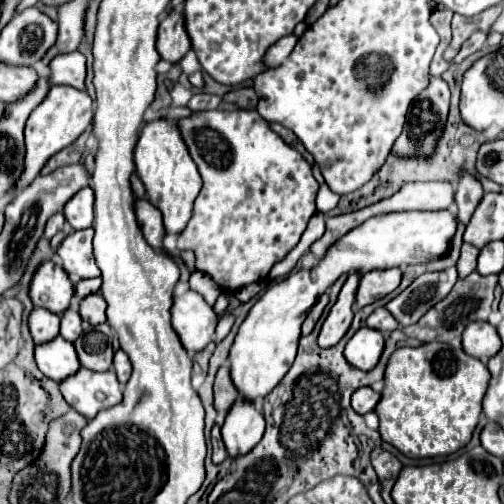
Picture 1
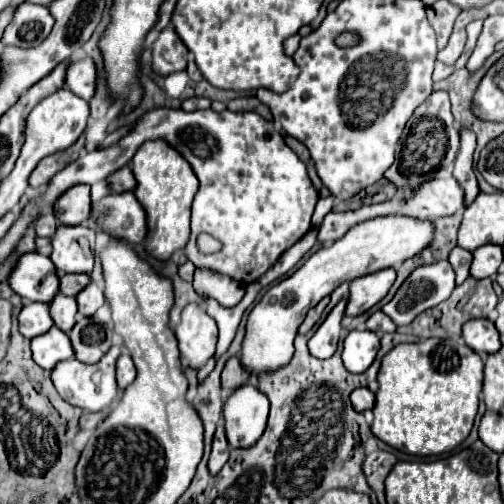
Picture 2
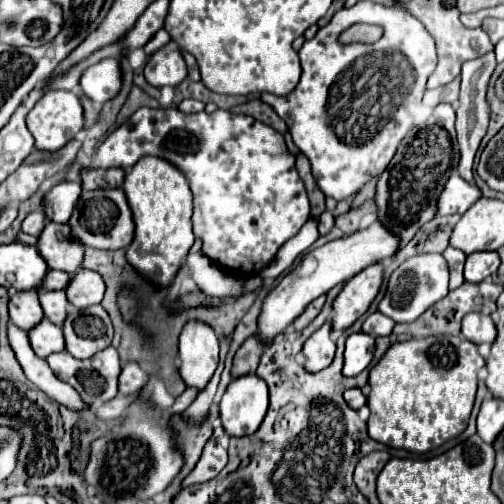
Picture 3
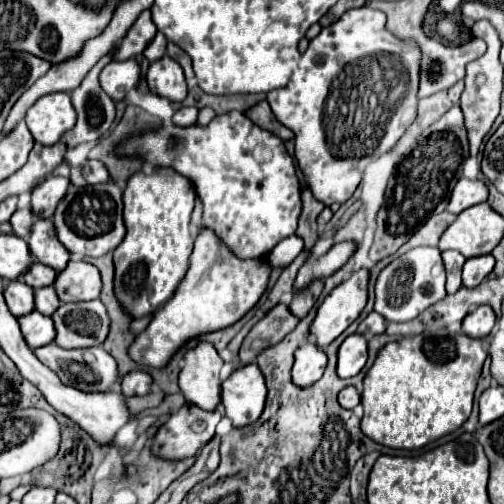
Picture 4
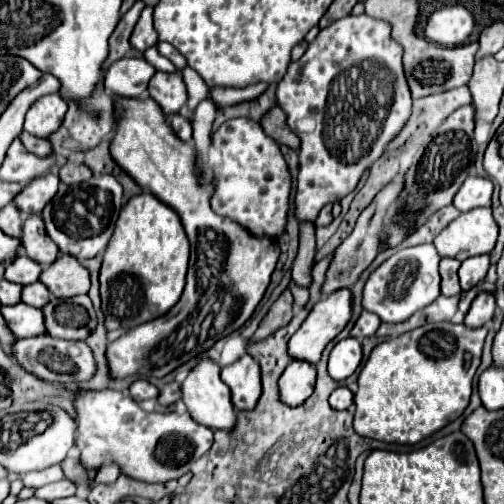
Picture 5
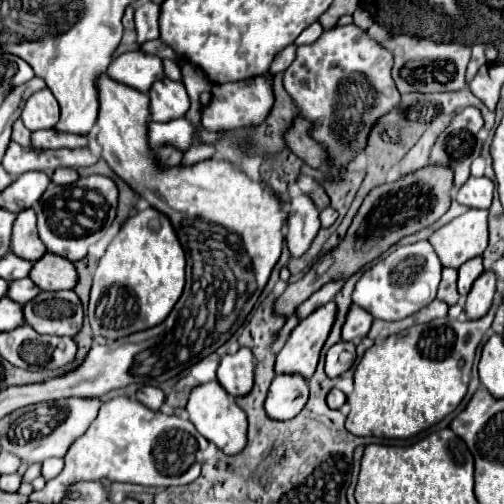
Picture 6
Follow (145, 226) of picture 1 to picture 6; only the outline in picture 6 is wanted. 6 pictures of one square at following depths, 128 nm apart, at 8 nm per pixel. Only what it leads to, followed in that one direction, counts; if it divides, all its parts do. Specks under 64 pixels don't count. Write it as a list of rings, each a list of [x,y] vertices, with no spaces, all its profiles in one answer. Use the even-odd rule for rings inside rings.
[[[106,176],[78,178],[74,184],[50,184],[36,206],[38,234],[46,250],[68,258],[70,262],[82,260],[92,244],[96,244],[104,230],[110,228],[118,204],[118,188]]]

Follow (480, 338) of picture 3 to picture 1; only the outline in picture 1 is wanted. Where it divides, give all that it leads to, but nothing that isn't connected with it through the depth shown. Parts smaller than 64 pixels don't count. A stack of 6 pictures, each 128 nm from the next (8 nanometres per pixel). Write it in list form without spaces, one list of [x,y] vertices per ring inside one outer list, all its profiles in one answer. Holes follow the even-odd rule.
[[[472,322],[466,326],[466,330],[462,334],[462,346],[464,346],[466,354],[480,358],[480,360],[488,360],[496,352],[500,352],[502,342],[500,342],[500,336],[492,324]]]

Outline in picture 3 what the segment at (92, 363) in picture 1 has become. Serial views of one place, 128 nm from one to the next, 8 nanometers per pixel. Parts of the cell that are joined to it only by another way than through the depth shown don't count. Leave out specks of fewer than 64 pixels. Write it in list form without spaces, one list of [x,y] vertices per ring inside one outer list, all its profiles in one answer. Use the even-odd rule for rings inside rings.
[[[100,304],[88,306],[84,310],[70,308],[62,328],[66,350],[74,358],[94,356],[112,342],[112,322]]]

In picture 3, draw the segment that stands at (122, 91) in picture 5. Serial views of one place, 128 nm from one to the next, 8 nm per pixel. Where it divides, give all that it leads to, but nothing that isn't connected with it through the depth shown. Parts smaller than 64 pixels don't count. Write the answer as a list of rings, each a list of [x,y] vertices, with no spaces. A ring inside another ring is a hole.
[[[106,58],[88,68],[80,78],[82,92],[96,104],[104,104],[118,96],[122,88],[122,68],[116,58]]]

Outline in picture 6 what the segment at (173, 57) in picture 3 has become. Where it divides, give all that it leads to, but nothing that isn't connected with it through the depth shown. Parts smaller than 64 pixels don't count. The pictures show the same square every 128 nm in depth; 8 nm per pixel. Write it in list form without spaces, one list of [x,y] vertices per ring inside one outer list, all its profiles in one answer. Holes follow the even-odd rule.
[[[164,78],[156,82],[150,92],[150,120],[154,122],[170,122],[182,118],[190,108],[190,98],[182,82],[174,82]]]

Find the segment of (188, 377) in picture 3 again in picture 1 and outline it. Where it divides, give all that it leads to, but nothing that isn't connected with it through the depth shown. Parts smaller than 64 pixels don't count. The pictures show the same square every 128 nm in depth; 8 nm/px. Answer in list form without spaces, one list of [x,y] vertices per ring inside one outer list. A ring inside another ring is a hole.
[[[188,290],[184,296],[174,298],[172,328],[176,330],[190,356],[204,350],[212,342],[216,324],[218,316],[214,308],[208,306],[206,300],[194,290]]]

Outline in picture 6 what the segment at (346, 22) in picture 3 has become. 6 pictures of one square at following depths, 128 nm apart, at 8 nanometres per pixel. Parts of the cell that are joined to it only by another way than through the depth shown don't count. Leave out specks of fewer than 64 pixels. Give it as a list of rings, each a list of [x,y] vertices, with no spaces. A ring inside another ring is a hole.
[[[348,24],[340,28],[326,30],[314,44],[300,46],[296,60],[288,66],[284,72],[284,88],[288,94],[296,100],[296,106],[302,110],[304,118],[316,122],[316,128],[312,136],[320,140],[336,156],[336,166],[328,168],[330,174],[338,174],[340,170],[346,170],[346,166],[364,152],[366,138],[374,122],[384,116],[384,112],[390,112],[400,102],[400,92],[392,84],[392,54],[388,54],[380,44],[376,44],[372,38],[368,38],[366,32],[360,32],[358,26]],[[304,194],[292,198],[288,234],[286,234],[286,248],[290,250],[290,258],[300,258],[302,254],[306,254],[318,230],[320,230],[320,220],[314,202]]]

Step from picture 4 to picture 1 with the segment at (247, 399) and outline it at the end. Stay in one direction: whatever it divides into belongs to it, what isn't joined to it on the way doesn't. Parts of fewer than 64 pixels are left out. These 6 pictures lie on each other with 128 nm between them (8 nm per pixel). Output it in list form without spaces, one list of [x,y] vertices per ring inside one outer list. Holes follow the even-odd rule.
[[[236,400],[222,424],[222,438],[230,456],[250,452],[264,434],[264,414],[248,400]]]

